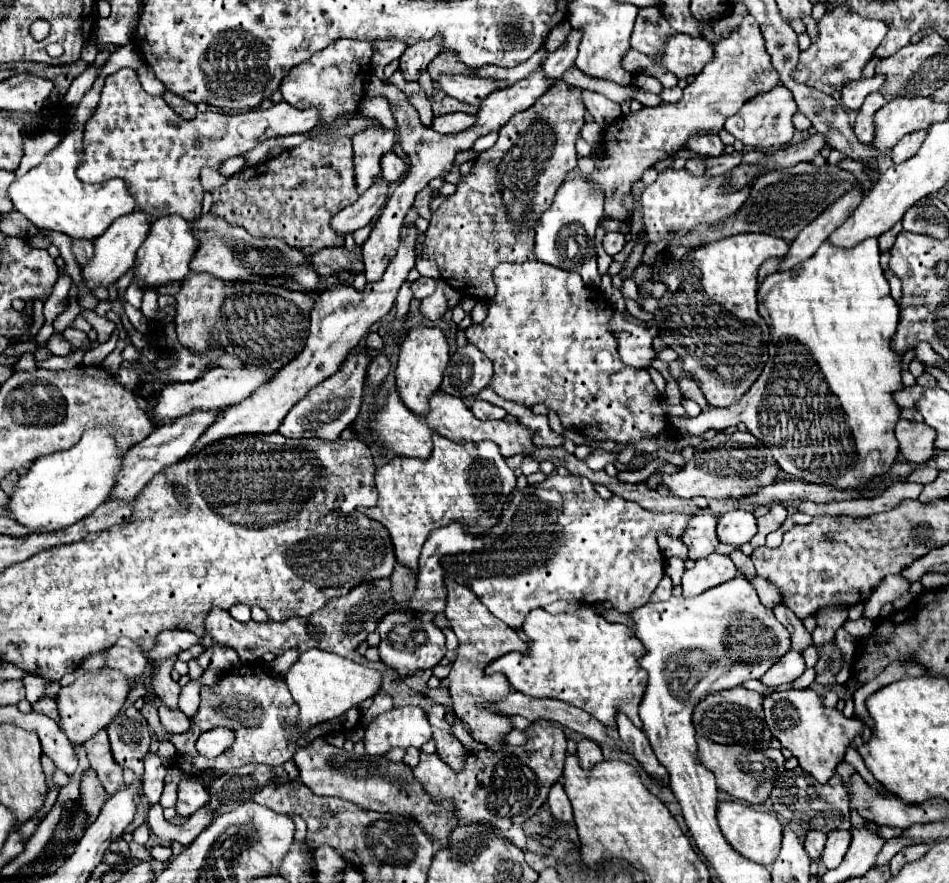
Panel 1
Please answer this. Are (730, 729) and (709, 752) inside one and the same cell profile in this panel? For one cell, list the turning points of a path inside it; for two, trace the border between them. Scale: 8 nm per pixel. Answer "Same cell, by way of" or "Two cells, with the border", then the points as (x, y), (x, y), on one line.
Two cells, with the border (698, 739), (706, 738), (714, 743), (744, 746), (747, 748), (754, 748), (759, 750), (769, 748)

